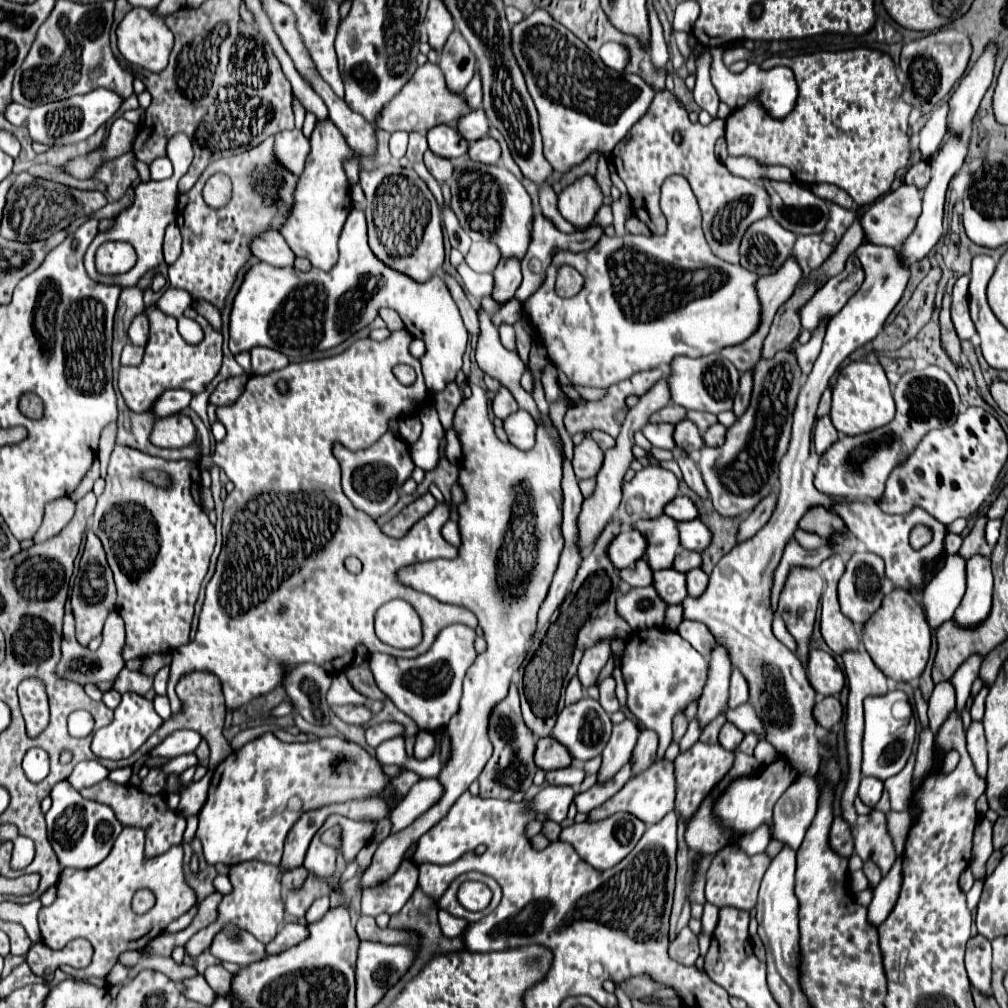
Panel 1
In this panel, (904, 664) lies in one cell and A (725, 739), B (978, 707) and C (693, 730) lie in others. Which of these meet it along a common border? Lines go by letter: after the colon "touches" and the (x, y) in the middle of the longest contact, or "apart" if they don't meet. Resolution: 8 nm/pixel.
A: apart
B: apart
C: apart

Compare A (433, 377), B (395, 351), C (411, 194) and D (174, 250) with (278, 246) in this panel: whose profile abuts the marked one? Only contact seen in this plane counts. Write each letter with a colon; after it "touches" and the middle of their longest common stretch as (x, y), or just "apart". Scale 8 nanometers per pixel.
A: touches (275, 265)
B: apart
C: apart
D: apart

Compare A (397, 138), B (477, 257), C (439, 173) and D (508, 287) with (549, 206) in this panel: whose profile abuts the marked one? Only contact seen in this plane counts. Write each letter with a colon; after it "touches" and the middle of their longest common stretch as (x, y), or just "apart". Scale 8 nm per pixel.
A: apart
B: apart
C: apart
D: apart

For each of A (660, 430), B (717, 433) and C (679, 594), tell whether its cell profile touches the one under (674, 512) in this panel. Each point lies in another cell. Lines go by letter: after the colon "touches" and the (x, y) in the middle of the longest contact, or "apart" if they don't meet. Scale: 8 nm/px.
A: apart
B: apart
C: apart

